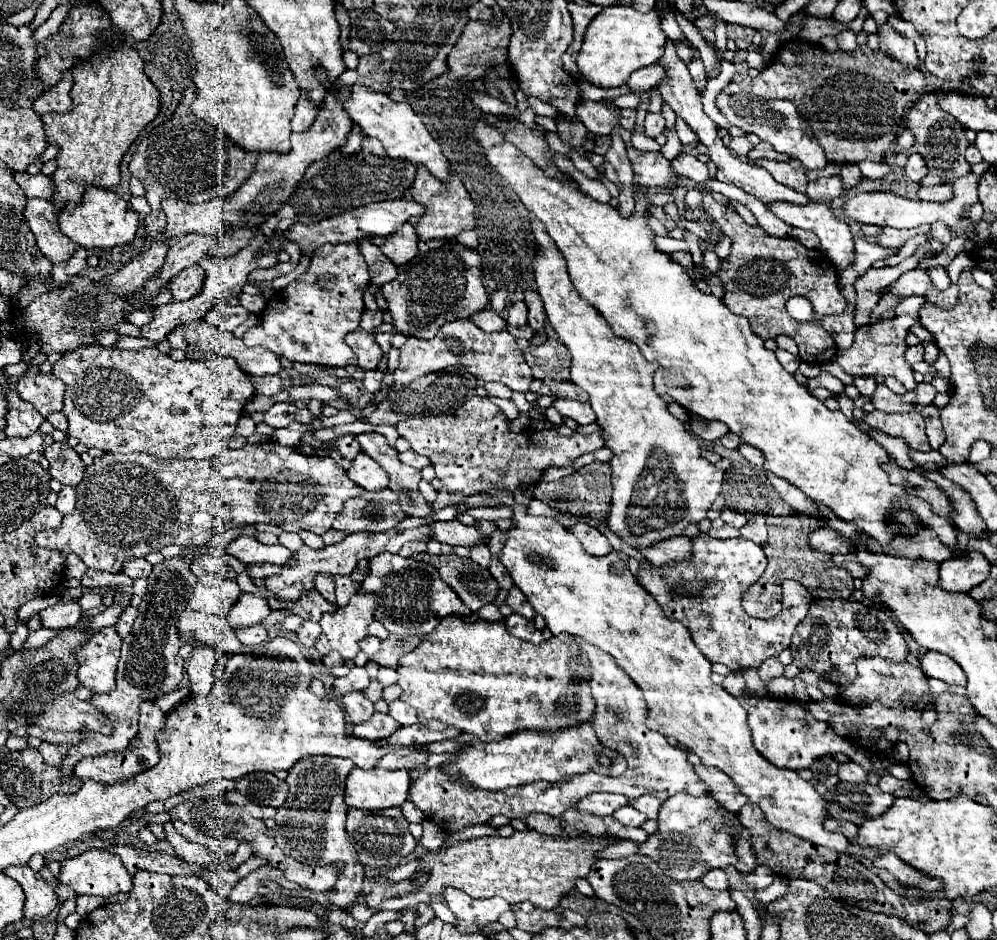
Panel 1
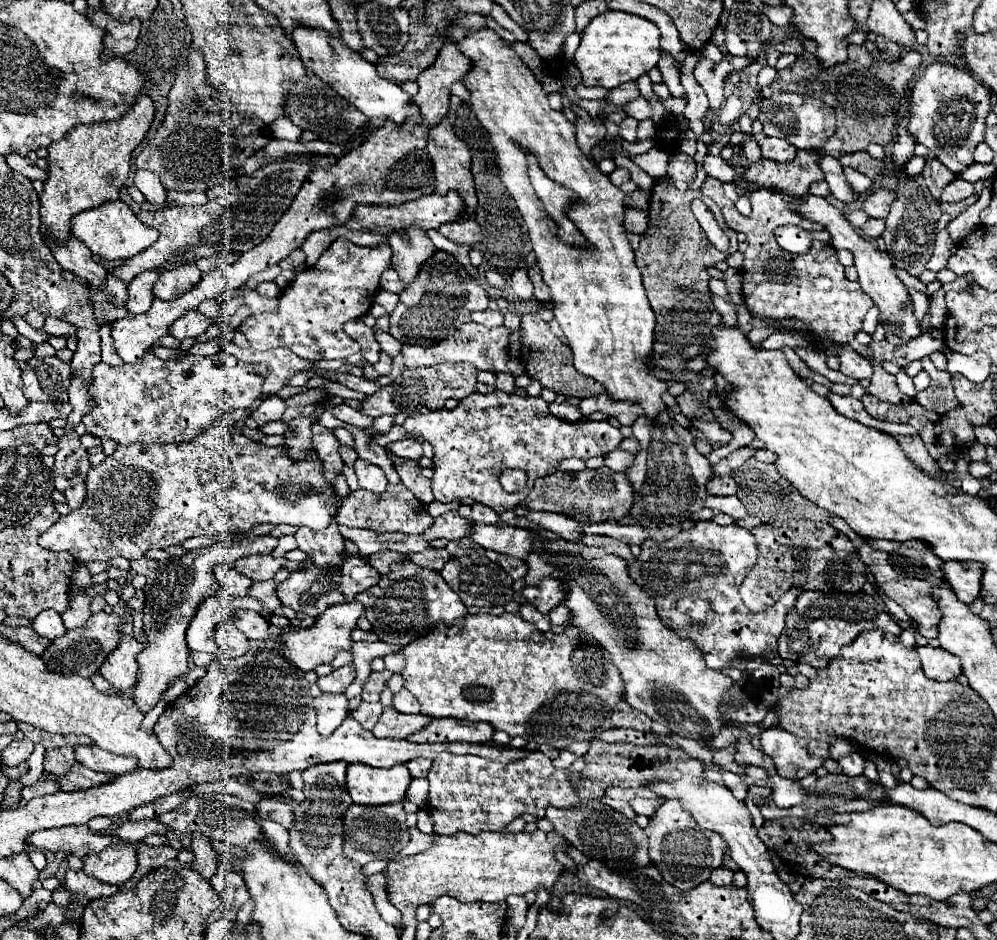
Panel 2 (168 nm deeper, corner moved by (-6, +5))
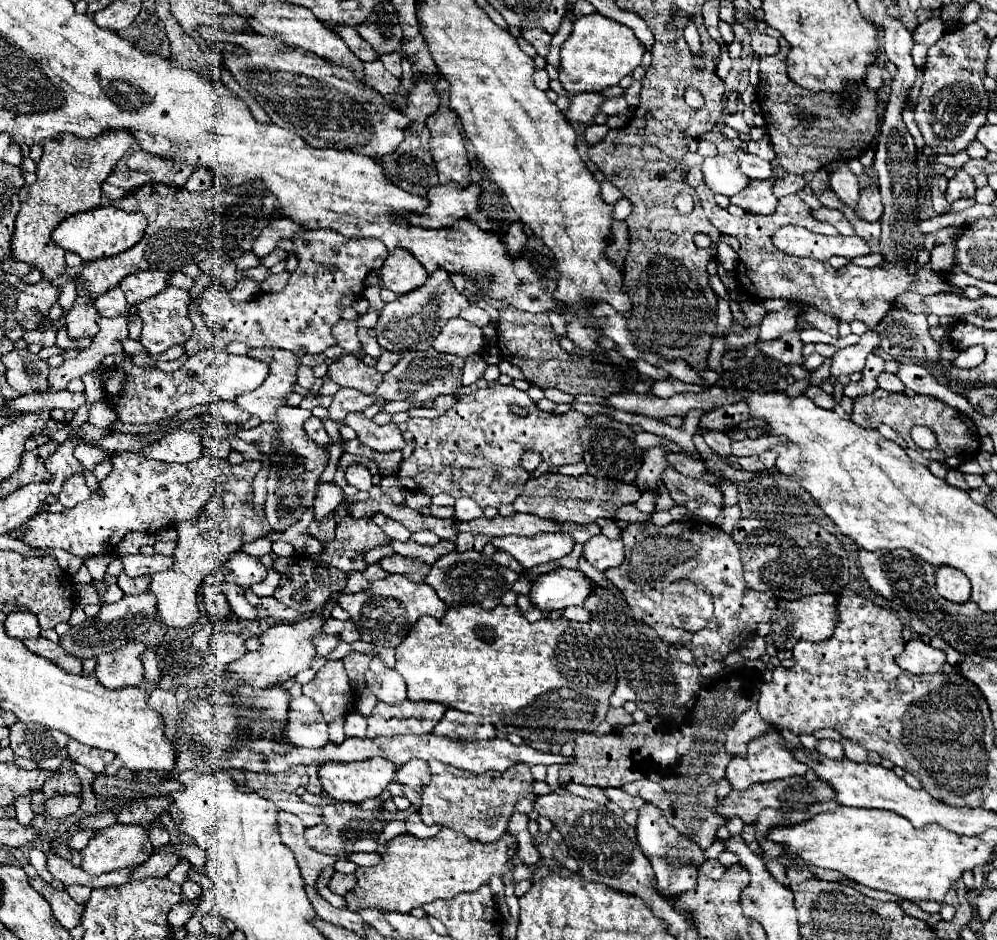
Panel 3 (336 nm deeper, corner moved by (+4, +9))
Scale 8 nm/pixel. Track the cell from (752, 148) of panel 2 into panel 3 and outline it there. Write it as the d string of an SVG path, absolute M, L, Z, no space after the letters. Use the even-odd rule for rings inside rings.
M736 149L736 159L744 175L750 179L768 179L772 175L772 165L752 153L746 153L744 149Z

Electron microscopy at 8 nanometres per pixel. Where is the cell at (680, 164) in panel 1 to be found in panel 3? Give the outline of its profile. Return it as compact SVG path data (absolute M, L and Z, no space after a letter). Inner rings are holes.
M722 155L706 157L702 163L702 173L704 173L704 183L714 193L722 193L728 197L740 193L740 189L744 189L748 183L748 177L744 177L738 165Z

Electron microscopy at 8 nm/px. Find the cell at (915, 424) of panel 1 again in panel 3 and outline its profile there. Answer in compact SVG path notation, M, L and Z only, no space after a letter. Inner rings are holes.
M878 389L872 395L860 395L860 397L854 399L852 421L866 427L866 429L876 429L880 423L886 423L902 435L902 439L908 443L910 449L918 451L926 459L948 463L950 469L958 469L962 463L974 459L978 449L980 449L980 437L978 437L978 431L976 431L976 425L972 423L972 419L968 415L956 411L956 409L950 409L940 399L934 399L934 397L928 397L928 395L908 397L904 393L888 393L884 389ZM916 425L926 425L936 433L936 437L938 437L938 447L936 449L924 451L912 441L910 431ZM950 453L952 453L952 457L950 457Z

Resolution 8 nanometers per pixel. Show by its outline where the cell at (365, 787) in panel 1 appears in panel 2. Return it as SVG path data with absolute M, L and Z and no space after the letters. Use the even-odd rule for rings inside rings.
M352 763L346 769L346 789L356 805L386 805L402 801L412 777L406 765L376 769Z

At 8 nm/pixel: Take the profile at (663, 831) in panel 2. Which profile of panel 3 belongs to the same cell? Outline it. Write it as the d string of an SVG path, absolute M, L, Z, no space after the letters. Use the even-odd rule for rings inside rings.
M646 803L638 811L636 837L638 837L640 849L652 863L652 869L656 875L656 885L658 885L660 893L678 895L682 891L690 891L692 887L696 887L698 867L704 863L704 851L688 835L682 835L678 829L674 829L656 805Z

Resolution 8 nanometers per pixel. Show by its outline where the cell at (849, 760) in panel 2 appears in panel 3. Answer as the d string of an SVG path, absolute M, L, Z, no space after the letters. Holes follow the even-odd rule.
M824 739L824 741L818 741L816 745L816 751L828 759L844 759L844 749L838 741L834 739Z

